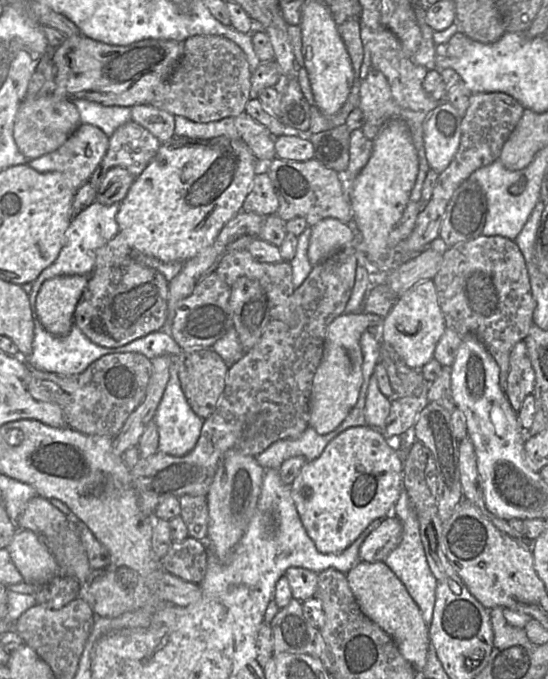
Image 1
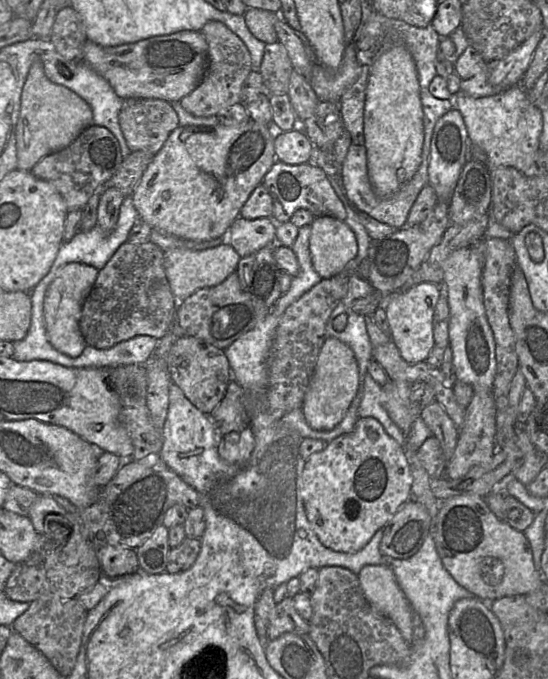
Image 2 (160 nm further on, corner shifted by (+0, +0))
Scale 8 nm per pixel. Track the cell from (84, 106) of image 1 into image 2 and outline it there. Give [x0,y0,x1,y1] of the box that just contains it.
[49,48,131,159]

